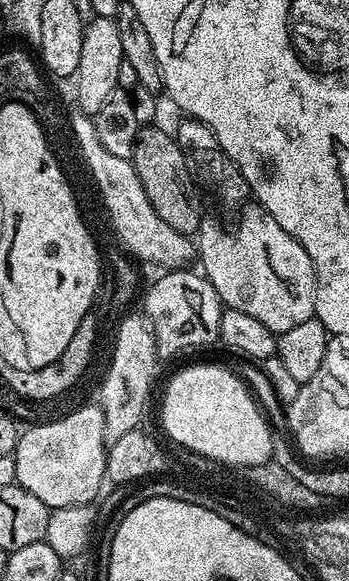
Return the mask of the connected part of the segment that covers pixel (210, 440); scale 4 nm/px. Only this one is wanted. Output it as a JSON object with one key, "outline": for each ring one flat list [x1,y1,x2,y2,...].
{"outline":[[189,365,186,369,181,369,173,378,169,381,169,387,164,388,164,395,167,397,165,401,165,422,167,429,172,432,173,438,177,441,186,441,192,449,201,449,207,455,213,457,226,457,233,466,240,466,243,463,251,463,253,460,262,459,269,453,269,433,265,432,265,428,262,425,263,417,257,417,254,414,253,405,251,401,254,398,253,393,250,390,249,385,242,380,240,376,235,372,232,373,229,369,224,369,221,365]]}

